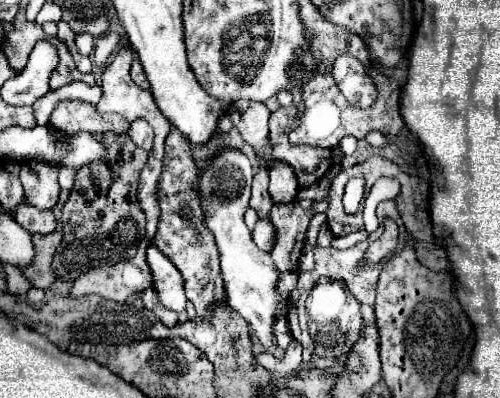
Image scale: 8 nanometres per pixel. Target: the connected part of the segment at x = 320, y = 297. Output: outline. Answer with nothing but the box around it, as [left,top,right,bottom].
[308,278,362,358]

